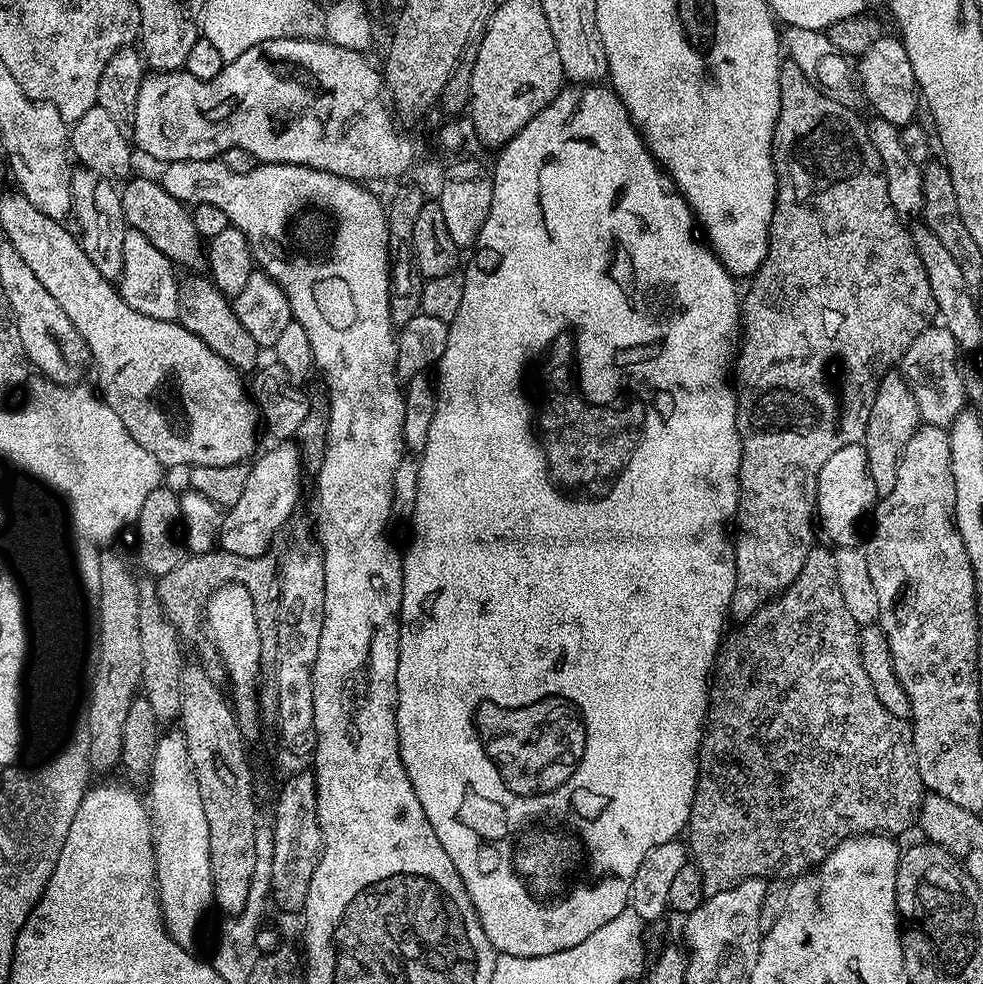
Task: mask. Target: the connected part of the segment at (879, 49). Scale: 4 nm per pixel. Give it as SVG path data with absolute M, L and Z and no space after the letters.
M895 35L892 36L884 36L881 40L880 37L873 39L872 45L859 57L858 83L865 101L876 107L877 114L888 123L885 125L903 126L917 119L916 107L921 107L922 97L914 78L914 66L910 66L910 58L904 49L904 42Z

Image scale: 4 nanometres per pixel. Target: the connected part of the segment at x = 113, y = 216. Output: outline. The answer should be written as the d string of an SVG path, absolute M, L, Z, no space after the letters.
M79 166L72 168L72 216L76 220L80 245L82 250L86 250L86 258L90 258L94 266L98 266L98 274L116 282L122 274L122 238L126 225L120 192L112 188L115 188L113 181L94 174L94 170Z

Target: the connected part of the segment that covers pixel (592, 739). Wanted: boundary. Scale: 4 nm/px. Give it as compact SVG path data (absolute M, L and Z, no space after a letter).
M568 86L568 87L565 87L565 88L564 88L564 89L563 89L563 90L562 90L562 91L560 91L560 93L558 93L558 95L557 95L557 96L556 96L556 97L554 97L554 99L553 99L553 100L552 100L552 101L551 101L551 102L550 102L550 103L549 103L549 104L548 104L548 105L546 105L546 106L545 106L545 107L544 107L544 108L543 108L543 110L542 110L542 111L541 111L541 112L540 112L540 113L538 113L538 114L537 114L537 116L535 116L535 117L534 117L534 118L530 118L530 122L526 122L526 126L522 126L522 130L518 130L518 134L514 134L514 138L510 138L510 142L509 142L509 143L508 143L508 144L506 144L506 145L504 145L504 147L503 147L503 148L501 148L501 149L499 149L499 152L498 152L498 155L497 155L497 156L500 156L500 157L498 157L498 158L497 158L497 160L496 160L496 165L495 165L495 164L494 164L494 163L493 163L493 164L492 164L492 165L491 165L491 168L490 168L490 171L491 171L491 174L492 174L492 185L493 185L493 186L494 186L494 198L493 198L493 199L492 199L492 201L491 201L491 202L490 202L490 214L489 214L489 215L488 215L488 217L487 217L487 218L486 218L486 222L485 222L485 223L484 223L484 225L483 225L483 226L482 226L482 230L481 230L481 231L480 231L480 233L479 233L479 234L478 234L478 238L477 238L477 239L476 239L476 242L475 242L475 245L474 245L474 251L473 251L473 252L472 252L472 253L471 253L471 255L472 255L472 254L473 254L473 256L472 256L472 261L470 261L470 262L469 262L469 264L468 264L468 268L467 268L467 267L465 267L465 268L464 268L464 269L463 269L463 274L464 274L464 289L463 289L463 290L462 290L462 306L458 306L458 314L454 314L454 318L453 318L453 319L452 319L452 321L450 321L450 323L449 323L449 324L448 324L448 337L447 337L447 338L446 338L446 350L445 350L445 351L444 351L444 353L443 353L443 354L442 354L442 358L441 358L441 359L440 359L440 362L439 362L439 365L438 365L438 371L440 371L440 381L439 381L439 380L438 380L438 379L437 379L437 380L436 380L436 381L435 381L435 384L434 384L434 387L435 387L435 389L436 389L436 391L437 391L437 393L436 393L436 409L435 409L435 410L434 410L434 422L430 422L430 434L429 434L429 435L428 435L428 437L427 437L427 438L426 438L426 446L425 446L425 447L424 447L424 451L423 451L423 452L421 452L421 453L419 453L419 456L418 456L418 463L419 463L419 465L420 465L420 469L419 469L419 470L418 470L418 484L417 484L417 501L416 501L416 503L415 503L415 504L414 504L414 510L413 510L413 514L412 514L412 517L411 517L411 519L410 519L410 525L412 525L412 541L410 541L410 542L409 542L409 544L408 544L408 549L406 549L406 550L405 550L405 549L403 549L403 552L402 552L402 563L403 563L403 565L404 565L404 581L403 581L403 582L402 582L402 602L401 602L401 603L400 603L400 649L399 649L399 650L398 650L398 674L397 674L397 675L396 675L396 725L397 725L397 726L398 726L398 746L399 746L399 747L400 747L400 757L401 757L401 758L402 758L402 766L403 766L403 767L404 767L404 769L405 769L405 770L406 770L406 774L407 774L407 775L408 775L408 777L409 777L409 778L410 778L410 786L414 786L414 794L418 794L418 802L422 802L422 810L426 810L426 818L430 818L430 826L431 826L431 827L432 827L432 829L433 829L433 830L434 830L434 834L438 834L438 842L442 842L442 847L444 847L444 849L446 849L446 854L450 854L450 862L454 862L454 866L455 866L455 867L456 867L456 869L457 869L457 870L458 870L458 874L459 874L459 875L460 875L460 877L461 877L461 878L462 878L462 882L463 882L463 883L464 883L464 885L465 885L465 886L466 886L466 894L470 894L470 902L474 902L474 910L475 910L475 911L476 911L476 913L477 913L477 914L478 914L478 918L479 918L479 919L480 919L480 921L481 921L481 922L482 922L482 930L486 930L486 938L487 938L487 939L488 939L488 941L489 941L489 942L490 942L490 943L492 943L492 946L493 946L493 948L495 948L495 949L496 949L496 951L497 951L497 953L500 953L500 954L514 954L514 955L515 955L515 956L517 956L517 957L518 957L518 958L538 958L538 957L539 957L539 956L545 956L545 955L546 955L546 954L558 954L558 950L570 950L570 946L578 946L578 945L579 945L579 944L581 944L581 943L582 943L582 942L586 942L586 938L590 938L590 934L594 934L594 930L602 930L602 926L606 926L606 922L610 922L610 921L611 921L611 920L613 920L613 919L614 919L614 918L618 918L618 914L622 914L622 913L623 913L623 912L624 912L624 910L625 910L625 908L627 908L627 907L629 907L629 902L628 902L628 895L629 895L629 894L630 894L630 882L634 882L634 874L638 874L638 866L642 866L642 858L646 858L646 854L647 854L647 853L648 853L648 852L649 852L649 851L650 851L650 850L651 850L651 849L652 849L652 848L653 848L653 847L654 847L654 846L662 846L662 842L670 842L670 841L671 841L671 840L674 840L674 839L677 839L677 837L679 837L679 836L680 836L680 835L681 835L681 833L683 833L683 832L684 832L684 831L685 831L685 829L687 829L687 827L688 827L688 819L689 819L689 818L690 818L690 814L691 814L691 813L692 813L692 799L693 799L693 798L694 798L694 794L695 794L695 793L696 793L696 770L697 770L697 767L698 767L698 761L699 761L699 759L700 759L700 740L701 740L701 739L702 739L702 737L703 737L703 736L704 736L704 725L705 725L705 723L706 723L706 717L707 717L707 714L708 714L708 690L709 690L709 687L710 687L710 677L711 677L711 676L712 676L712 675L713 675L713 672L714 672L714 665L715 665L715 663L716 663L716 661L717 661L717 659L718 659L718 653L719 653L719 652L720 652L720 651L721 651L721 648L722 648L722 637L723 637L723 636L724 636L724 635L725 635L725 632L724 632L724 619L725 619L725 620L726 620L726 621L727 621L727 620L728 620L728 619L729 619L729 616L730 616L730 609L731 609L731 607L732 607L732 595L733 595L733 594L734 594L734 586L735 586L735 585L736 585L736 549L735 549L735 547L734 547L734 544L733 544L733 541L732 541L732 540L731 540L731 539L730 539L730 521L731 521L731 520L732 520L732 519L733 519L733 517L735 517L735 515L736 515L736 504L737 504L737 503L738 503L738 502L739 502L739 501L740 501L740 482L739 482L739 479L738 479L738 477L739 477L739 475L740 475L740 459L741 459L741 458L742 458L742 450L741 450L741 449L740 449L740 435L739 435L739 434L738 434L738 430L737 430L737 429L736 429L736 394L735 394L735 391L734 391L734 388L733 388L733 385L732 385L732 384L731 384L731 383L730 383L730 369L731 369L731 368L732 368L732 367L733 367L733 364L734 364L734 361L735 361L735 359L736 359L736 357L737 357L737 355L738 355L738 341L739 341L739 340L740 340L740 339L741 339L741 336L742 336L742 296L741 296L741 293L740 293L740 292L739 292L739 291L738 291L738 292L737 292L737 293L736 293L736 284L737 284L737 281L736 281L736 280L735 280L735 279L734 279L734 278L733 278L733 277L732 277L732 275L730 275L730 273L729 273L729 272L727 272L727 271L726 271L726 269L725 269L725 268L724 268L724 264L723 264L723 262L722 262L722 261L720 261L720 260L719 260L719 259L718 259L718 257L717 257L717 256L716 256L716 253L715 253L715 252L713 252L713 251L712 251L712 249L711 249L711 248L709 248L709 247L708 247L708 245L707 245L707 243L705 243L705 241L704 241L704 240L703 240L703 239L700 239L700 240L695 240L695 238L694 238L694 237L692 237L692 224L693 224L693 228L694 228L694 217L693 217L693 214L692 214L692 207L691 207L691 206L689 206L689 205L688 205L688 204L687 204L687 203L686 203L686 202L685 202L685 200L684 200L684 198L683 198L683 196L681 196L681 195L680 195L680 193L679 193L679 192L677 192L677 191L675 191L675 190L674 190L674 185L673 185L673 183L672 183L672 180L671 180L671 179L670 179L670 178L669 178L669 177L668 177L668 173L667 173L667 172L665 172L665 171L664 171L664 169L663 169L663 168L661 168L661 167L660 167L660 165L659 165L659 164L657 164L657 162L656 162L656 159L655 159L655 158L654 158L654 157L653 157L653 156L652 156L652 153L651 153L651 152L649 152L649 150L648 150L648 147L647 147L647 146L646 146L646 145L644 145L644 137L643 137L643 136L641 136L641 135L640 135L640 131L639 131L639 130L638 130L638 129L637 129L637 128L636 128L636 126L635 126L635 124L633 124L633 122L632 122L632 119L631 119L631 118L630 118L630 114L629 114L629 113L628 113L628 111L627 111L627 110L626 110L626 106L625 106L625 105L624 105L624 103L622 103L622 101L621 101L621 100L619 100L619 98L618 98L618 97L617 97L617 96L616 96L616 93L615 93L615 92L613 92L613 91L612 91L612 89L611 89L611 87L608 87L608 86L584 86L584 87L581 87L581 88L579 88L579 87L576 87L576 86Z

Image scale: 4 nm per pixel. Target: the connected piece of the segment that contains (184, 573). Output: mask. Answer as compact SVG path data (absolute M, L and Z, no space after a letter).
M220 550L196 555L185 555L180 564L165 576L155 581L156 599L172 625L182 626L197 619L202 605L213 591L226 583L241 584L254 602L254 614L261 630L272 630L276 626L276 616L280 612L280 578L277 565L268 558L257 559L254 556L234 556Z

